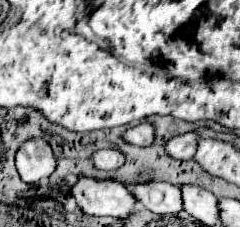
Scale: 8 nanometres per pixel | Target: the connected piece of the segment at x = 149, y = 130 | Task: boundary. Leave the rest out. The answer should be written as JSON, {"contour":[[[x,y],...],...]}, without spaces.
{"contour":[[[143,122],[139,126],[129,128],[123,138],[135,146],[151,146],[155,142],[155,126],[149,122]]]}

